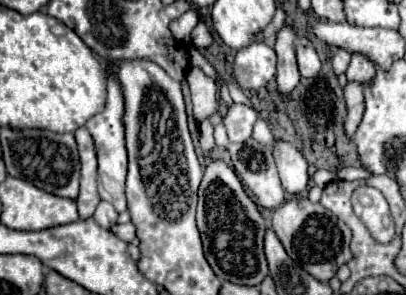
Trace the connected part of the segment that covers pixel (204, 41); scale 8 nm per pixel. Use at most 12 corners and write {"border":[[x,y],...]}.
{"border":[[200,22],[192,30],[192,44],[208,48],[214,42],[212,28]]}

